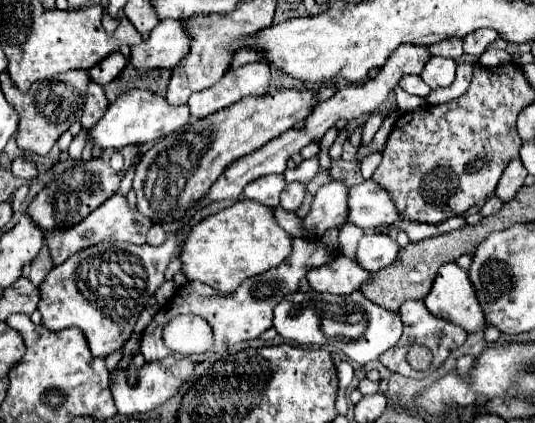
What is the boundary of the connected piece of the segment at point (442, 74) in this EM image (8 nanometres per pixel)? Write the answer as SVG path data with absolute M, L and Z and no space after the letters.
M431 57L429 63L425 65L421 77L433 91L441 89L441 87L449 87L455 79L455 67L457 67L457 63L453 59Z

